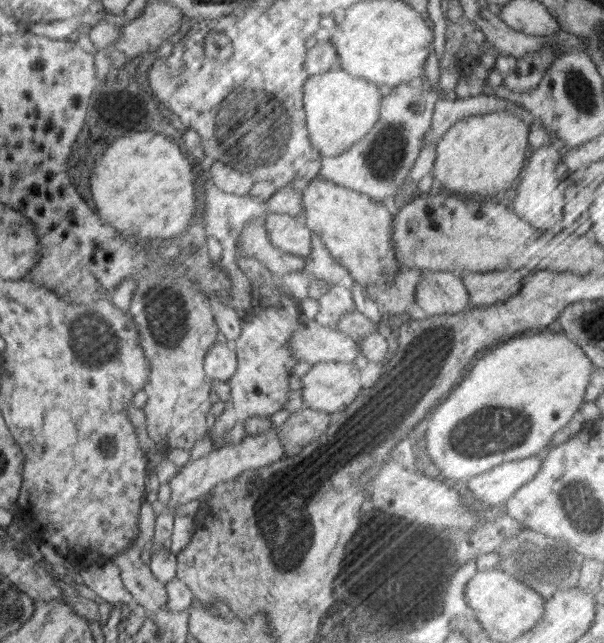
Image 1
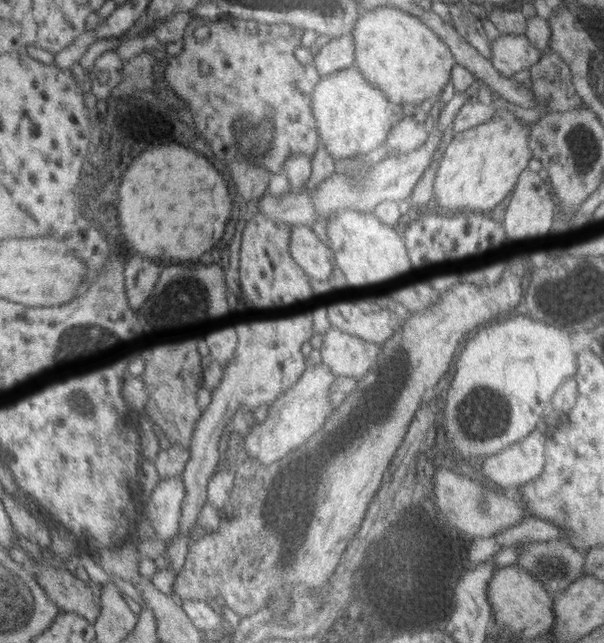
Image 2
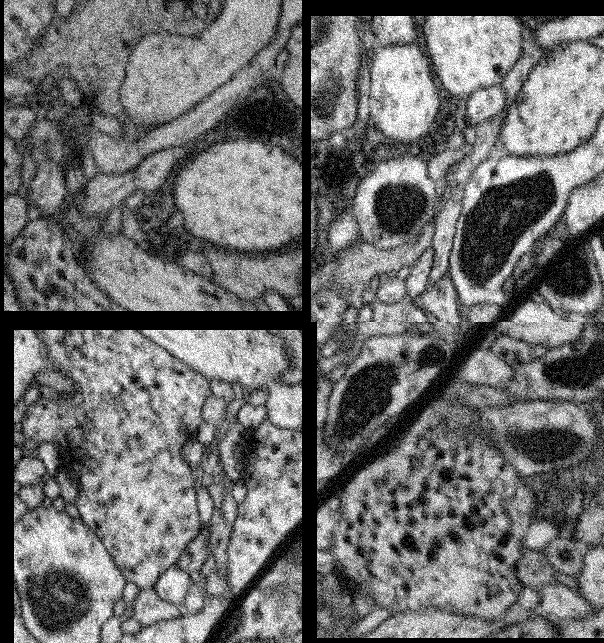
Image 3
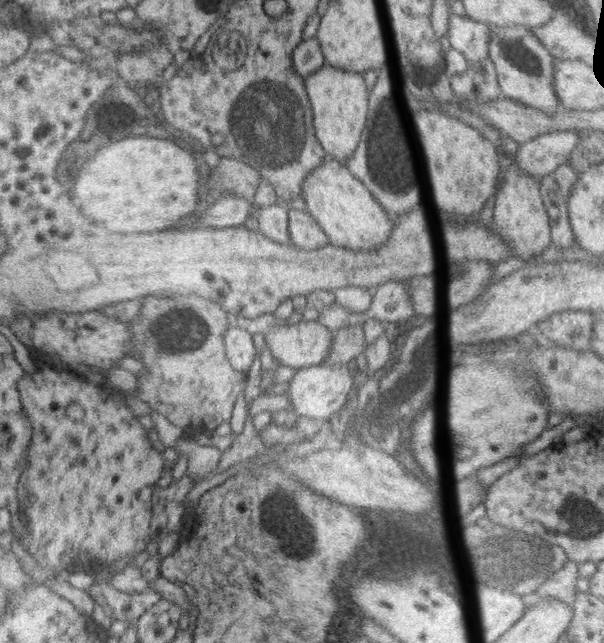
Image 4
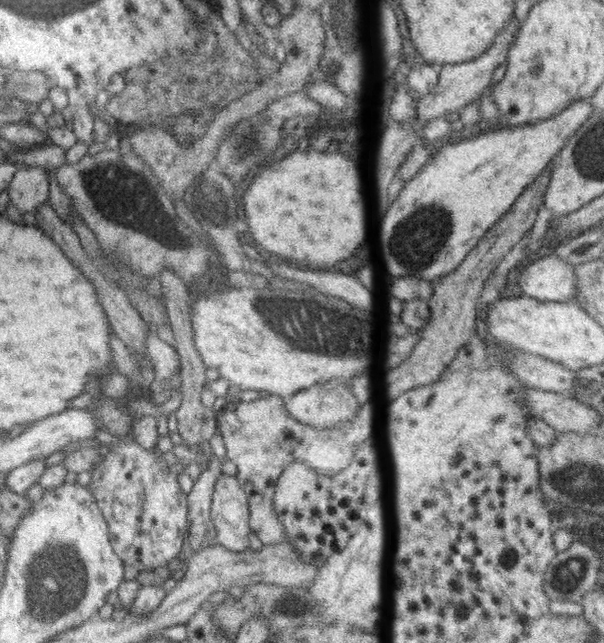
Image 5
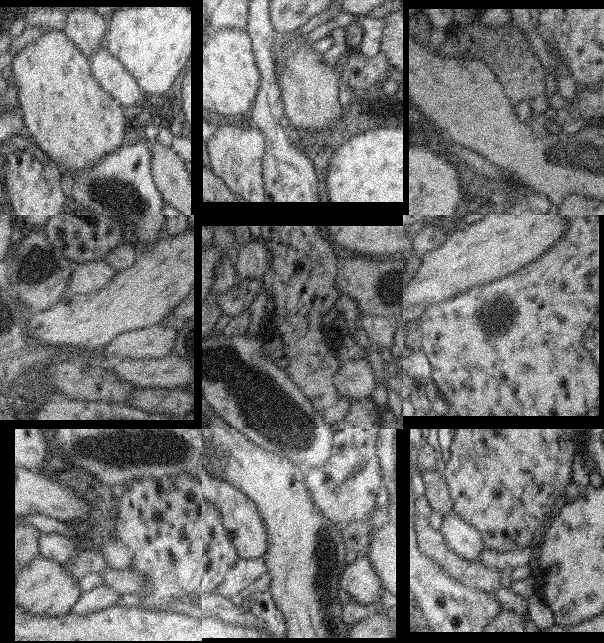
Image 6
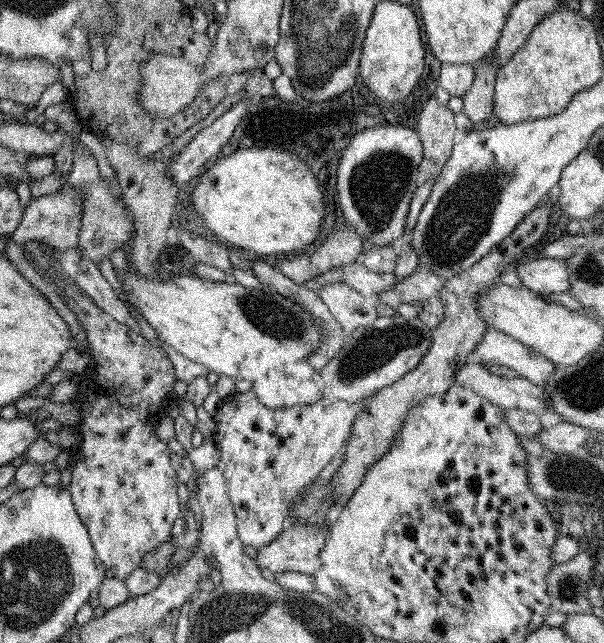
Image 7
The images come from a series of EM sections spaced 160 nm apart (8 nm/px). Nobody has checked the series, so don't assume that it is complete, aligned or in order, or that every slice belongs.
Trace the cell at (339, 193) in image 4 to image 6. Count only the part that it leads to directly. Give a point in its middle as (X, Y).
(103, 304)

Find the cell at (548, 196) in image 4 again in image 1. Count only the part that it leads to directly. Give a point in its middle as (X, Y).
(581, 188)

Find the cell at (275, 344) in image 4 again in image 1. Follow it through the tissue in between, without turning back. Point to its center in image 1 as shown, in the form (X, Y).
(313, 344)

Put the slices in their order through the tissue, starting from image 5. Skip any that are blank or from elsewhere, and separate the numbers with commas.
5, 7, 3, 6, 2, 1, 4

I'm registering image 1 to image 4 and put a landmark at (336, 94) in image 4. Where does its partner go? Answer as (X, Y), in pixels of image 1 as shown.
(332, 106)

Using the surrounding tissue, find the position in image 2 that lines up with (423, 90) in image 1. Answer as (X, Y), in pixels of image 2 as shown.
(421, 110)

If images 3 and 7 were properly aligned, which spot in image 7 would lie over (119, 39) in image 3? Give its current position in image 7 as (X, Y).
(112, 48)

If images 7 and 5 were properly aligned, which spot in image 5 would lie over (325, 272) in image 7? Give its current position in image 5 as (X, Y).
(345, 273)

